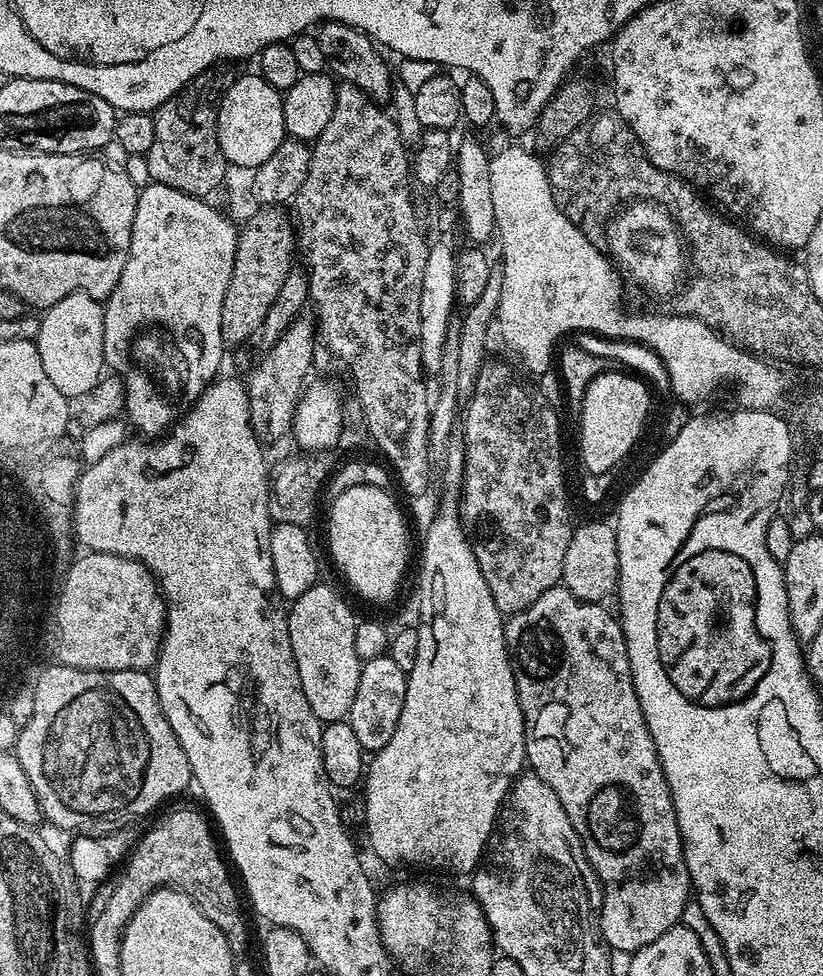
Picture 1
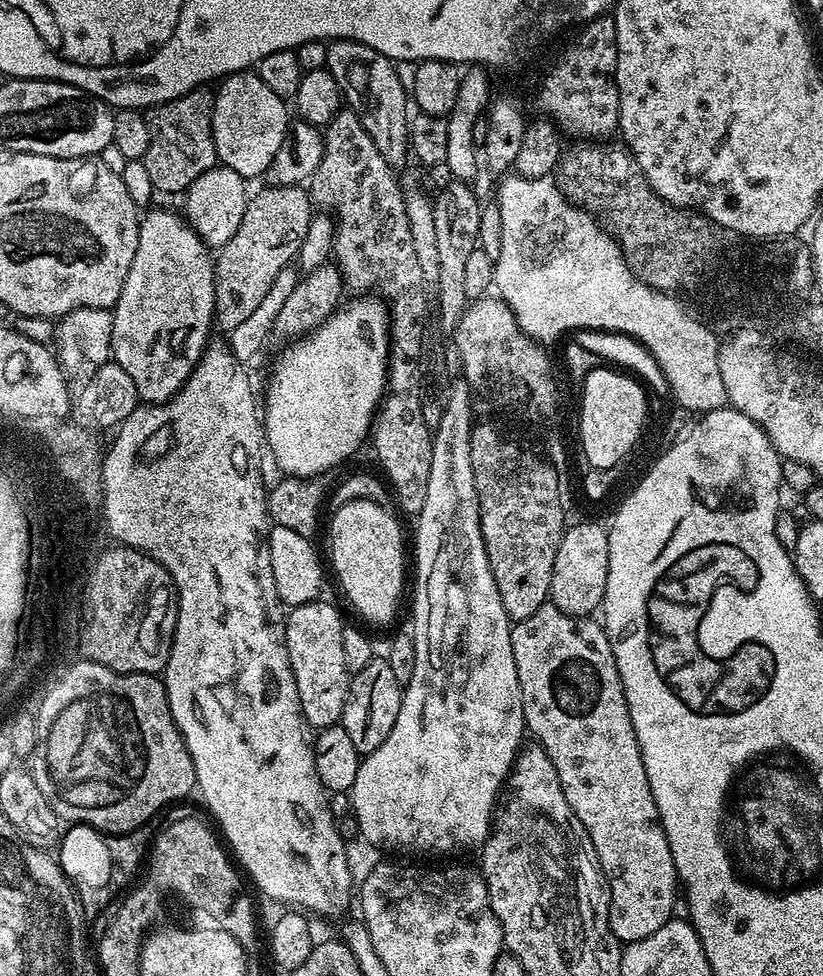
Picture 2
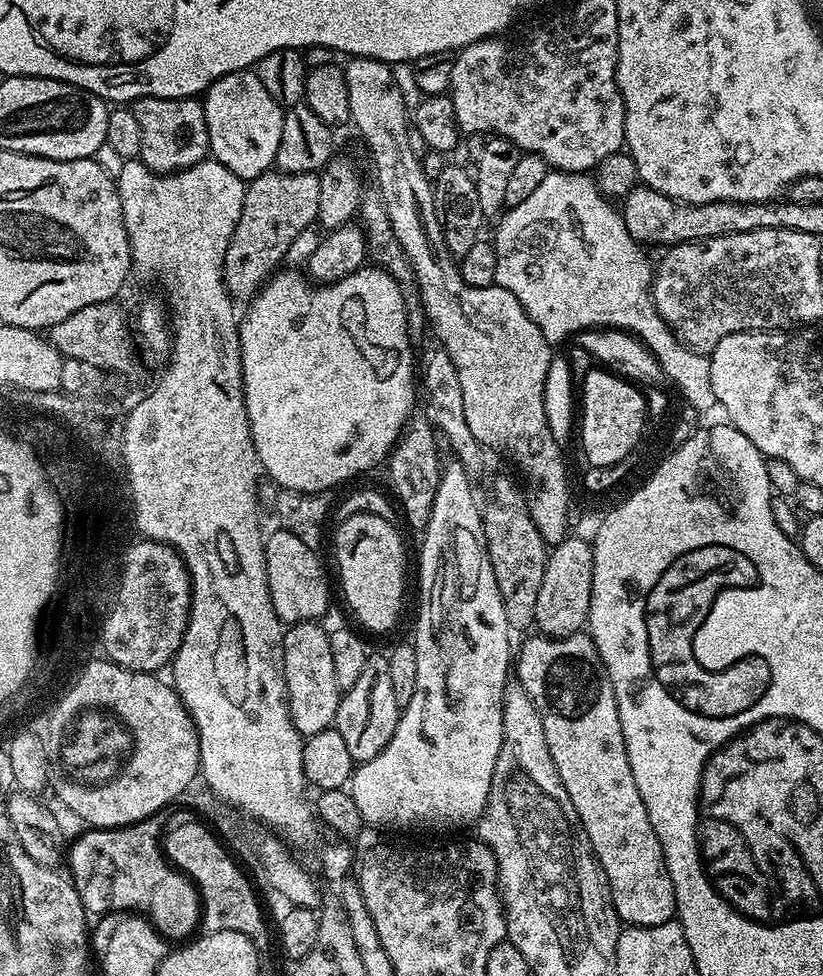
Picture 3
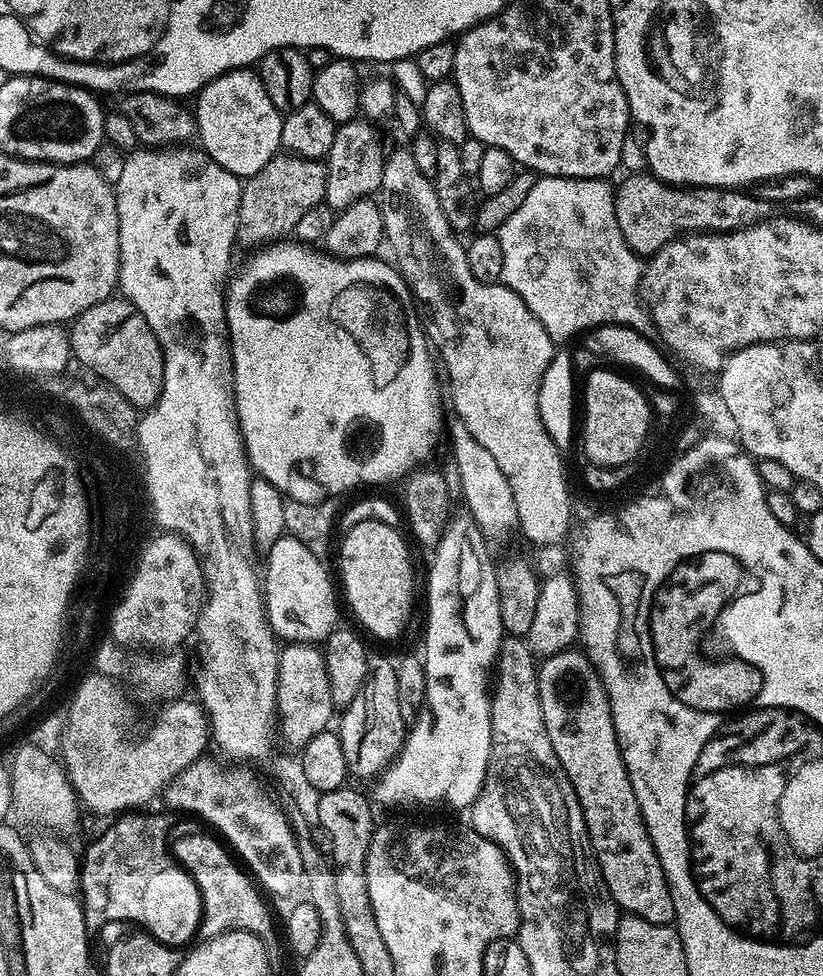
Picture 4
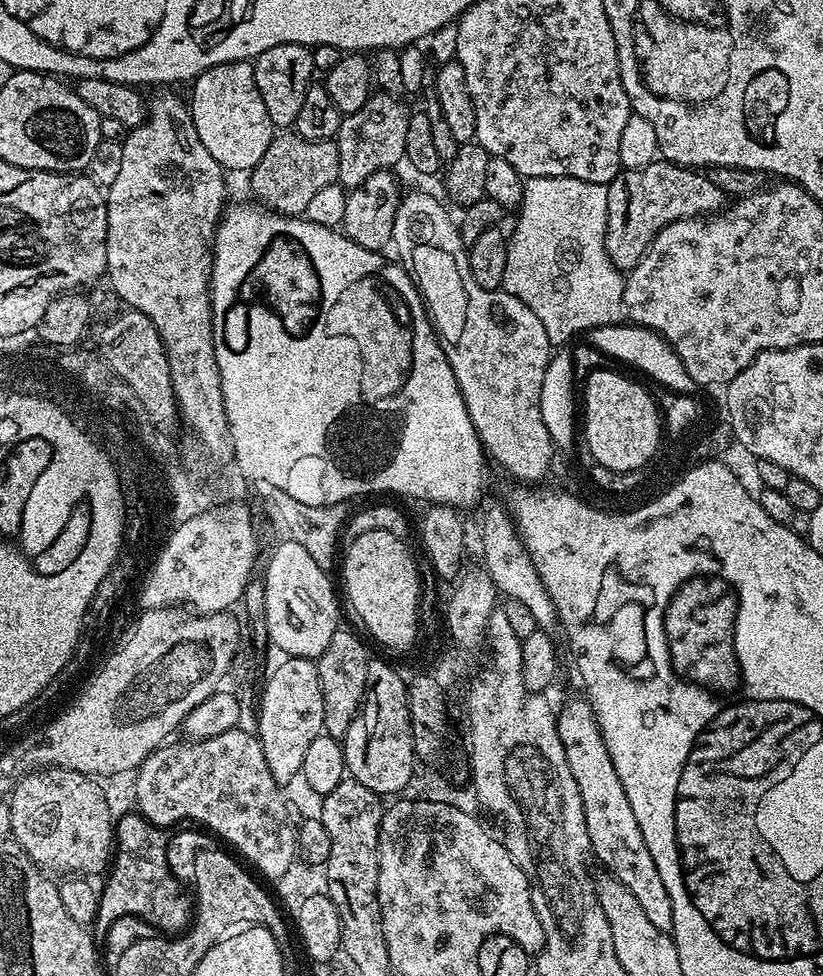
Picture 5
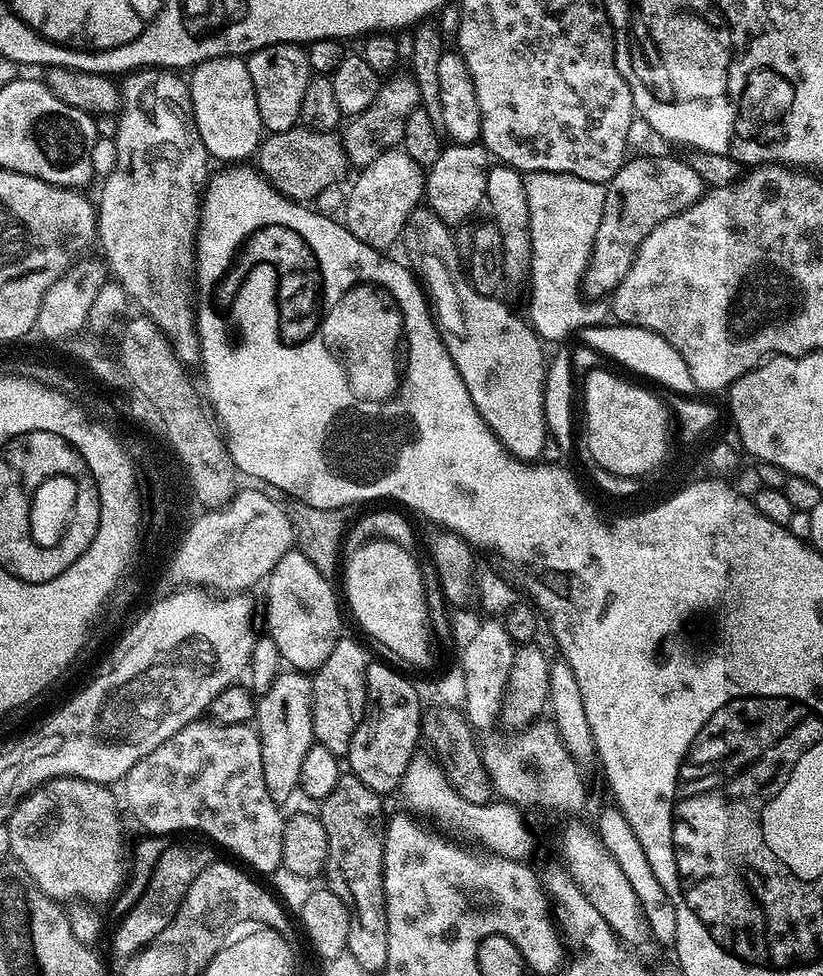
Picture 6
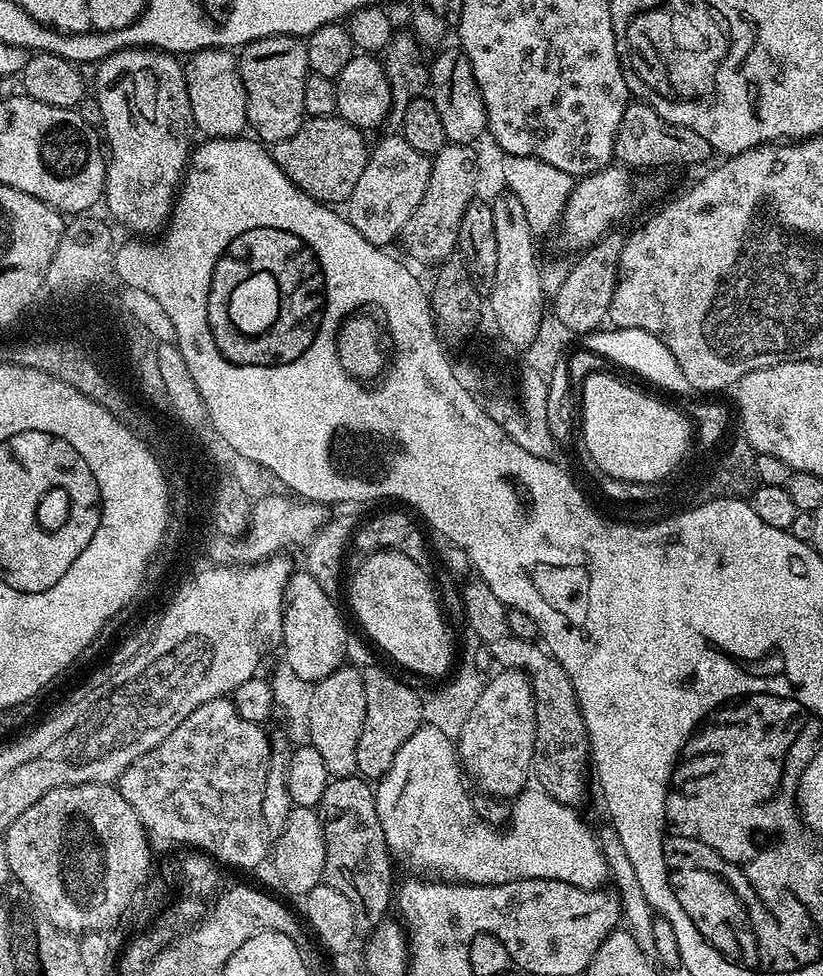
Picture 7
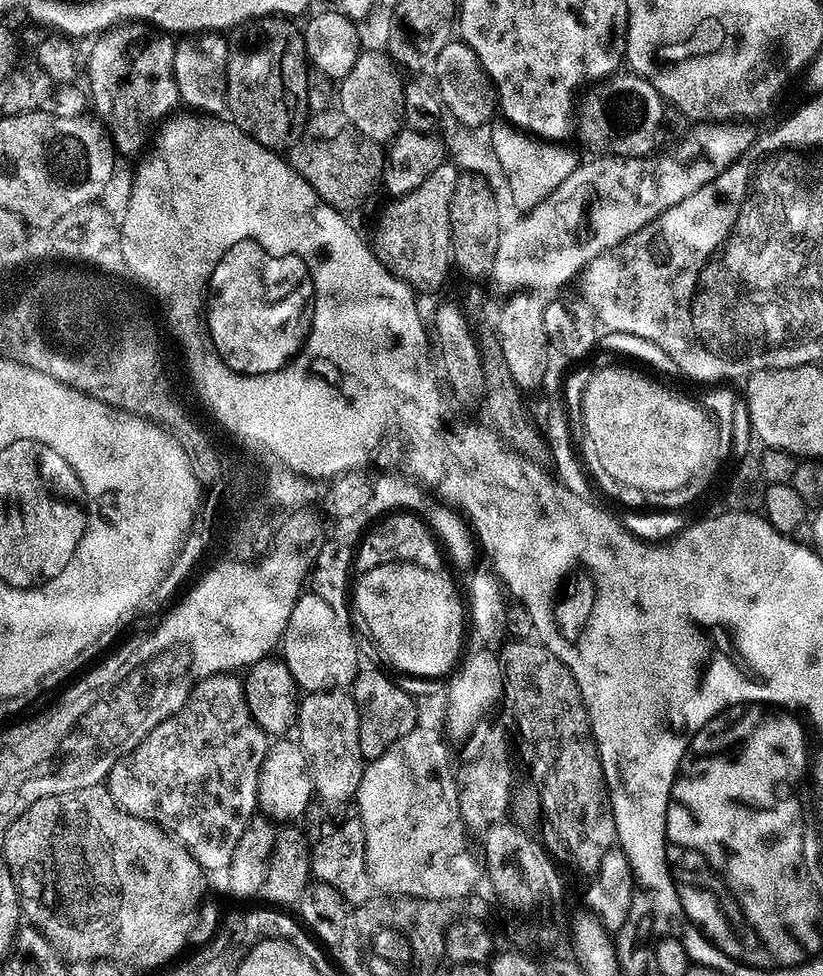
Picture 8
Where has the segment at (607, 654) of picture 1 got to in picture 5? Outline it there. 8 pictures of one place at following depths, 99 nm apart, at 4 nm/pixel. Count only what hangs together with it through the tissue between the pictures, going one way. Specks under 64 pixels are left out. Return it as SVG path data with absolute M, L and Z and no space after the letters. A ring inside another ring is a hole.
M579 699L566 701L564 709L559 709L556 729L564 743L570 774L574 774L574 782L578 782L578 794L582 794L582 810L586 818L591 855L600 859L607 875L622 882L622 886L634 894L642 911L646 913L646 919L657 930L671 933L674 906L670 906L670 894L666 894L662 874L658 874L658 866L654 866L654 858L650 858L650 850L646 846L646 838L642 838L638 818L634 818L630 798L626 798L626 790L622 790L618 770L614 770L614 762L610 762L610 750L606 750L594 710L587 699Z

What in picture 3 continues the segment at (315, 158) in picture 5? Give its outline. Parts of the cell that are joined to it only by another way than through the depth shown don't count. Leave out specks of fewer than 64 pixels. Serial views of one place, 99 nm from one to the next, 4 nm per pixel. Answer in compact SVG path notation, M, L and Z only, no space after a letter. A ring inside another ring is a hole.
M279 170L255 176L245 187L242 214L238 226L234 226L224 259L224 285L233 301L251 301L269 276L281 267L280 259L291 250L292 243L311 224L317 223L319 189L320 178L315 172L290 174Z

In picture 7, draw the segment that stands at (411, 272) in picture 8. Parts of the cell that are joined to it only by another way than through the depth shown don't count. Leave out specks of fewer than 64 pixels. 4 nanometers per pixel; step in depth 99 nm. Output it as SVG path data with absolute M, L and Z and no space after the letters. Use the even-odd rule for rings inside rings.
M449 142L436 153L426 194L422 194L422 202L418 202L402 233L404 248L414 259L436 266L457 251L462 214L466 214L468 205L478 196L477 171L476 157L467 144Z

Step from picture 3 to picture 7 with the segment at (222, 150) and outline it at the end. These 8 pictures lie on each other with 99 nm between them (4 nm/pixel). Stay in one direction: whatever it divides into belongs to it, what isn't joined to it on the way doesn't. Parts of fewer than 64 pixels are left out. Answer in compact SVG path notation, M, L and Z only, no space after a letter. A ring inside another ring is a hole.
M199 48L183 65L193 125L208 138L241 135L248 128L248 111L237 53L226 48Z

